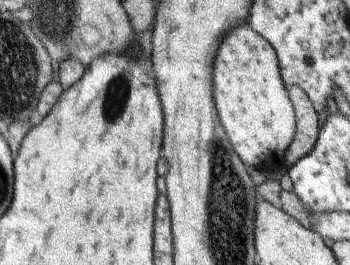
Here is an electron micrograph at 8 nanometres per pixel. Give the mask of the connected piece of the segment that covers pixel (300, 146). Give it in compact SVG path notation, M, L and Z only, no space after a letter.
M298 86L286 87L285 90L295 117L295 132L283 155L283 164L289 168L312 151L319 128L317 113L307 95Z

